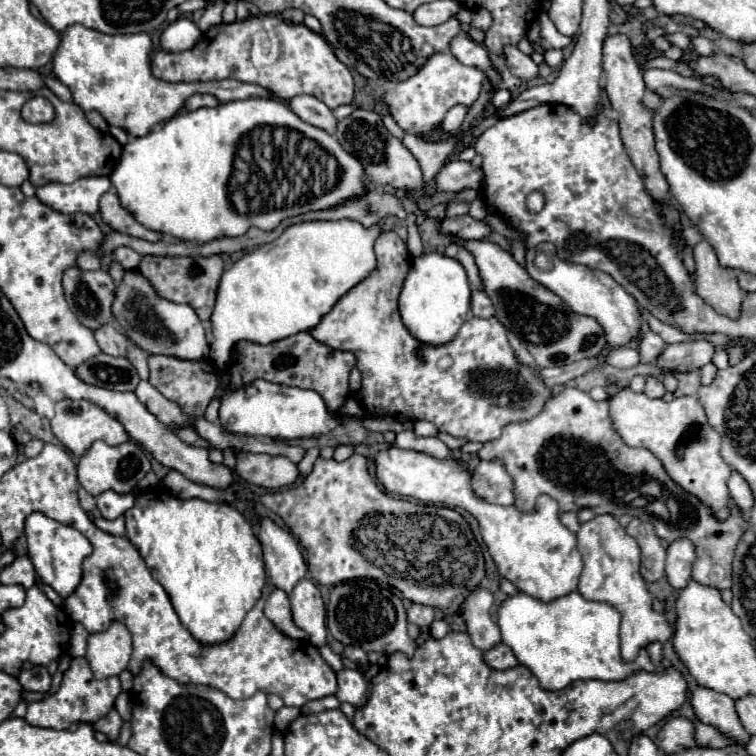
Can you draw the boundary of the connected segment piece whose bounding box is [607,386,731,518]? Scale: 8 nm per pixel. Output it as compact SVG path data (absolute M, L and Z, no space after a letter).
M629 386L609 396L609 418L615 432L627 446L651 450L665 466L667 474L689 494L711 506L717 518L729 516L729 490L727 480L731 468L721 456L721 436L707 422L703 406L695 396L681 396L673 402L661 398L649 398L643 392L633 392Z

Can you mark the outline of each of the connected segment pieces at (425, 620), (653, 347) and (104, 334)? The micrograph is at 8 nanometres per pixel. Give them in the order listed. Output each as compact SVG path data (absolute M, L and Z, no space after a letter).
M413 604L409 610L407 610L407 620L417 624L423 634L417 638L417 642L425 642L427 640L427 628L429 624L433 622L433 616L435 616L435 610L431 606L421 606L421 604Z
M645 330L641 336L639 336L639 354L641 354L641 362L651 362L655 360L661 350L665 348L665 342L659 334L651 332L651 330Z
M107 324L99 330L95 330L95 338L97 338L97 344L101 346L101 350L105 354L109 354L109 356L127 356L129 338L125 334L121 334L115 324Z

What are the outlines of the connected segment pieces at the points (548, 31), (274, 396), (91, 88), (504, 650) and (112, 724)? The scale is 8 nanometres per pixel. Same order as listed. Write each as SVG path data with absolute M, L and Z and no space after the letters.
M547 14L539 16L539 24L541 24L541 48L543 50L563 50L573 42L571 38L558 32L550 18L547 18Z
M223 374L223 382L225 382L225 394L221 398L219 418L221 418L221 428L225 432L239 436L267 436L279 440L295 440L295 438L325 434L345 424L345 418L339 416L337 412L331 412L325 400L315 390L303 390L303 388L271 384L267 380L255 380L231 392L225 374Z
M81 24L67 28L53 58L55 76L71 90L73 100L83 110L97 110L109 126L123 128L129 138L145 136L155 124L173 118L183 102L195 92L213 94L219 102L243 100L251 96L273 98L275 94L263 86L239 80L217 80L207 84L171 84L155 78L149 68L149 34L111 36L89 30Z
M497 644L489 652L485 652L485 660L495 670L507 670L507 668L515 668L519 664L513 650L509 646L505 646L505 644Z
M111 710L107 716L103 716L101 720L97 720L97 722L93 724L93 728L99 730L99 732L103 732L109 740L117 740L117 738L119 738L121 724L123 724L123 720L121 720L119 712L117 712L117 710Z

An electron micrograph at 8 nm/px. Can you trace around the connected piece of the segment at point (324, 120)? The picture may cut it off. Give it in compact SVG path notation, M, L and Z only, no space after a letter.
M295 96L289 100L289 106L301 120L305 120L329 134L335 134L337 118L333 116L331 108L327 108L327 104L323 104L315 96Z

